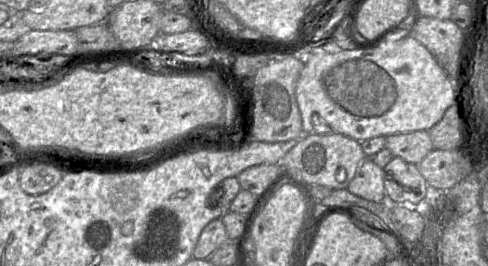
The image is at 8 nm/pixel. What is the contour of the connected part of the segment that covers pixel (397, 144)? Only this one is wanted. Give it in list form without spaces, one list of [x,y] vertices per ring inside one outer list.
[[[418,130],[386,136],[385,148],[394,157],[400,157],[408,163],[418,164],[433,150],[433,144],[428,131]]]

